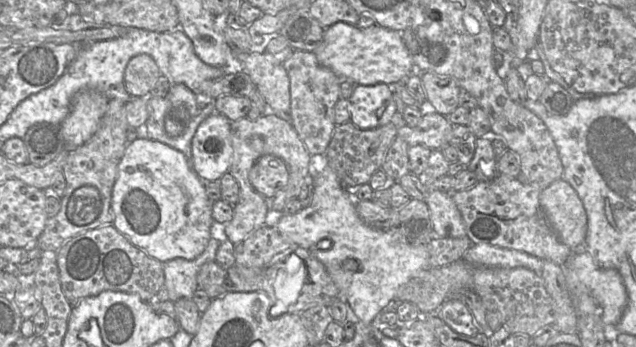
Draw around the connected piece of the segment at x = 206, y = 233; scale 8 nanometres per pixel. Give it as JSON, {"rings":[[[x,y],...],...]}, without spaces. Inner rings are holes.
{"rings":[[[147,137],[128,143],[112,192],[113,225],[150,257],[161,262],[199,257],[211,239],[213,202],[182,152]]]}

